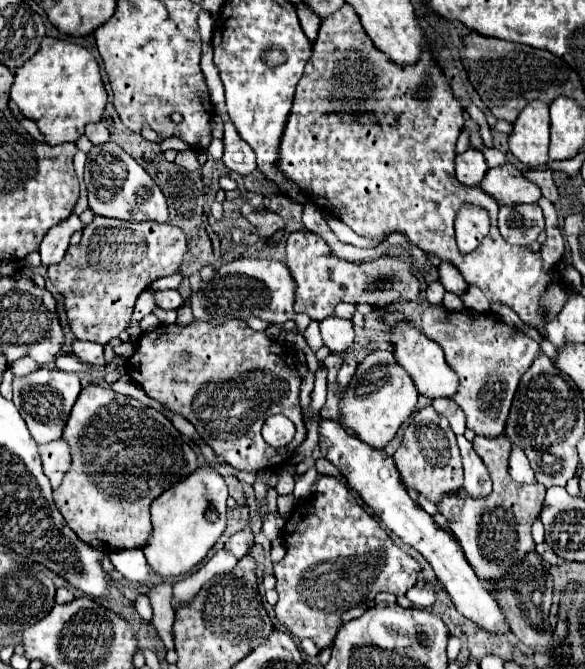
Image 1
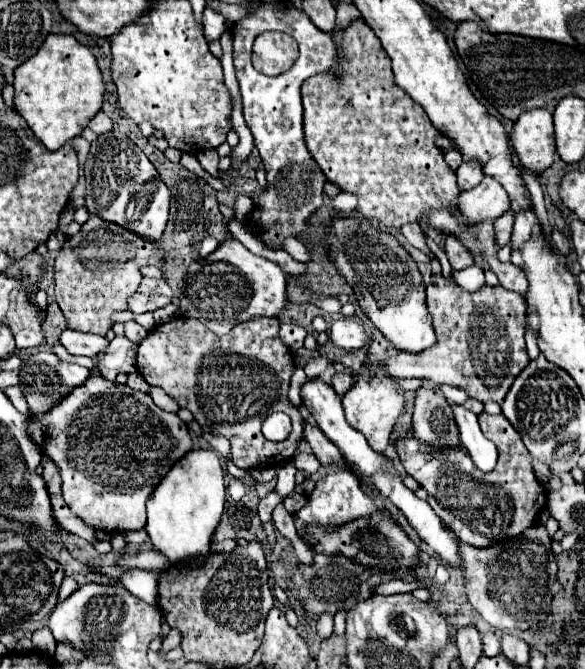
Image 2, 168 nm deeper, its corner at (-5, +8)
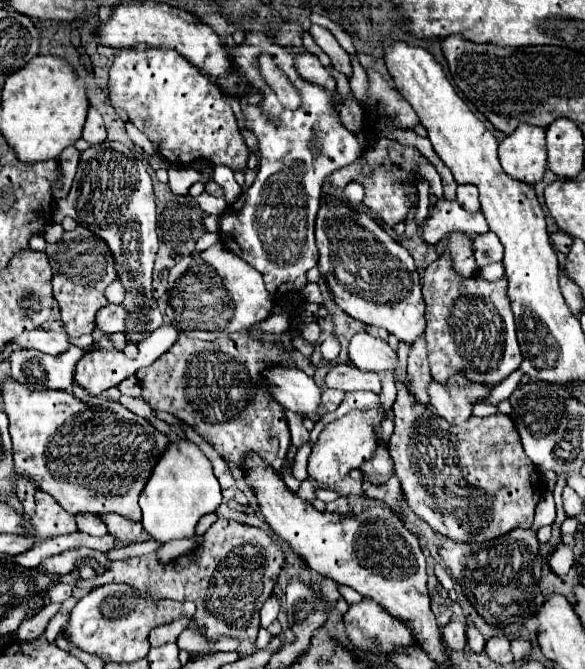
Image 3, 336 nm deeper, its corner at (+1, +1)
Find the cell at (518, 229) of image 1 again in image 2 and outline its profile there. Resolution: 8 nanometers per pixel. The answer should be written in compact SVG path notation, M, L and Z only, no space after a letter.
M507 210L503 216L499 216L495 220L495 236L497 236L499 246L505 246L511 240L513 222L515 222L515 212L511 212L511 210Z

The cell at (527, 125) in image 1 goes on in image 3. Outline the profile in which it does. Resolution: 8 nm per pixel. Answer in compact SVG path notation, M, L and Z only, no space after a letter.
M519 125L499 143L499 161L509 177L529 185L539 183L547 169L545 129Z

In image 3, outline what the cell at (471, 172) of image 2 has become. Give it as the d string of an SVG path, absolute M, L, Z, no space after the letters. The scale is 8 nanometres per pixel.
M459 185L457 187L457 201L461 203L461 207L465 211L479 211L481 203L479 203L479 193L475 185Z

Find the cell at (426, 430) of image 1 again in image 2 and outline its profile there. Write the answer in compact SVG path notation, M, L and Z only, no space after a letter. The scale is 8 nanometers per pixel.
M431 382L417 390L413 436L433 448L455 448L461 444L459 428L453 420L453 408L439 392L433 390Z

